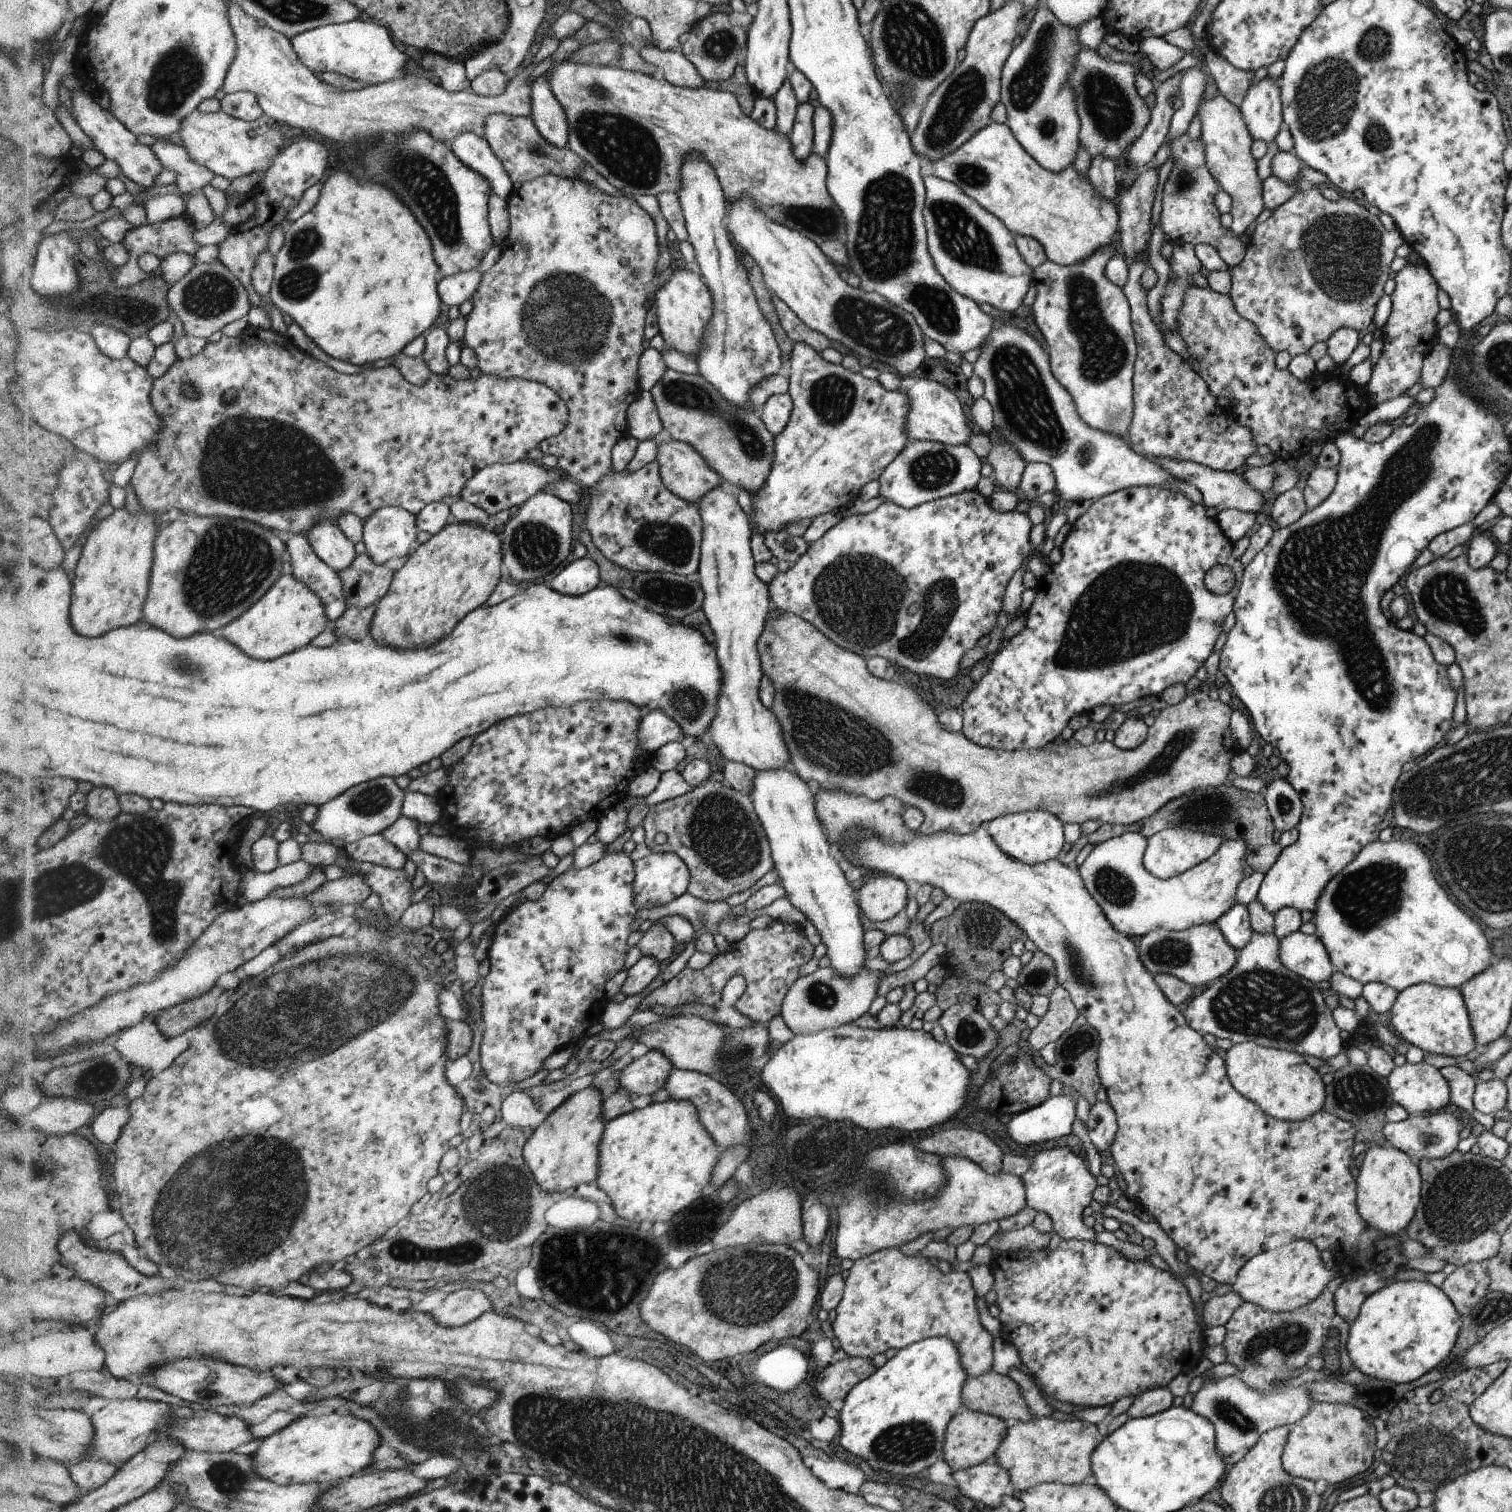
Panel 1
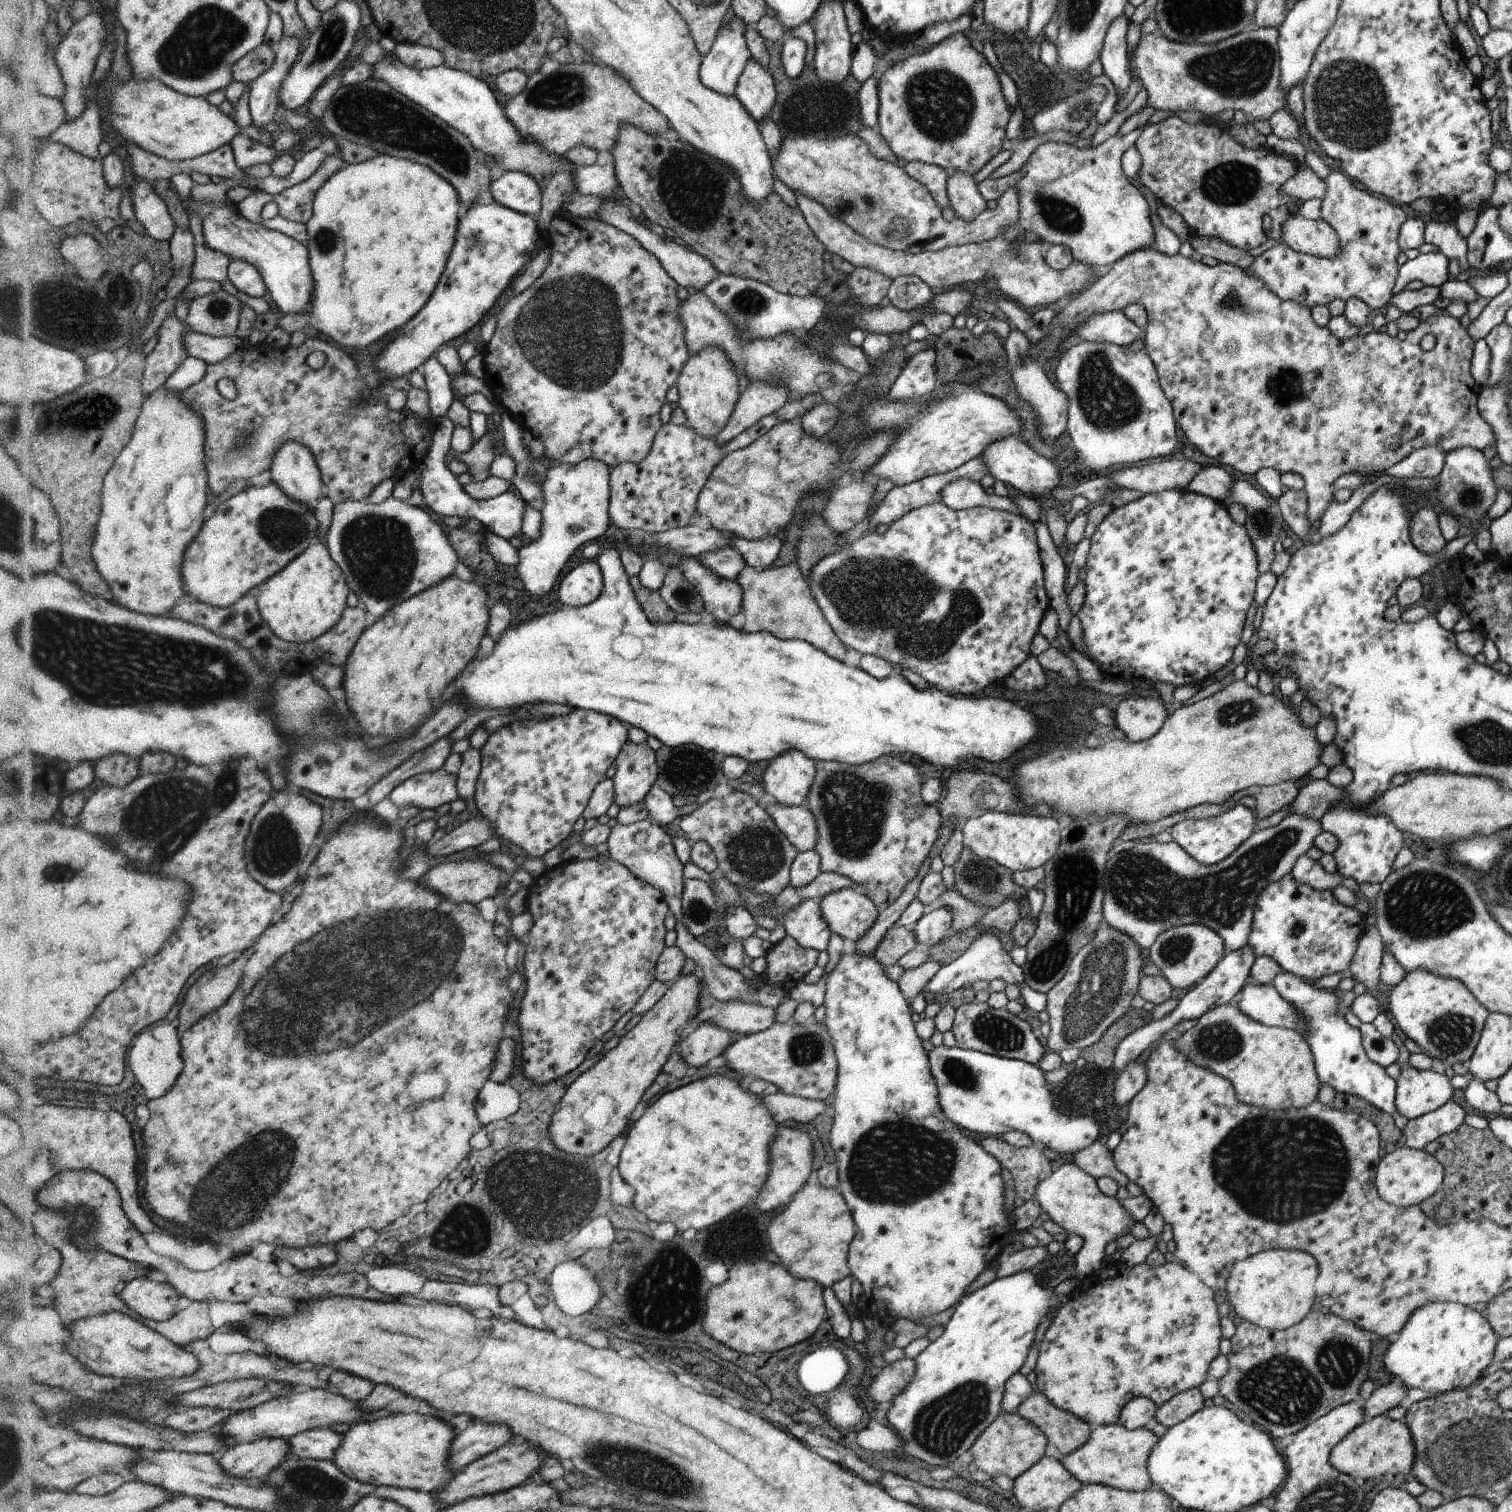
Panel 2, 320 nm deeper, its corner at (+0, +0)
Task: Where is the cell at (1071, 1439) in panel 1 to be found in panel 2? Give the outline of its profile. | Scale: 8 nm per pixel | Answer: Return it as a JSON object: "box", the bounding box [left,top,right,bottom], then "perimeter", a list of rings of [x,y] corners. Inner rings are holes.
{"box":[1060,1423,1158,1491],"perimeter":[[[1115,1423],[1092,1429],[1090,1440],[1075,1452],[1061,1456],[1060,1464],[1082,1485],[1097,1483],[1122,1491],[1142,1491],[1153,1488],[1148,1474],[1148,1456],[1158,1444],[1158,1436],[1148,1428],[1129,1430]]]}

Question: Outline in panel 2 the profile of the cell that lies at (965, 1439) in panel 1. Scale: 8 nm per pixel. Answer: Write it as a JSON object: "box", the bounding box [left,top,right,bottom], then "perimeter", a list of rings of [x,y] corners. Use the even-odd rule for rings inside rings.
{"box":[969,1413,1049,1479],"perimeter":[[[999,1413],[989,1429],[974,1442],[969,1451],[974,1458],[972,1462],[982,1472],[982,1478],[1007,1476],[1014,1479],[1041,1461],[1045,1456],[1047,1444],[1049,1442],[1046,1435],[1040,1428],[1034,1426],[1034,1423],[1028,1422],[1016,1413]]]}

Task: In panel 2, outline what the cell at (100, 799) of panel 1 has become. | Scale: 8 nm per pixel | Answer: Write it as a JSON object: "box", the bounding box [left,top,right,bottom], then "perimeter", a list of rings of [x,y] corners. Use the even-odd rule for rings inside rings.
{"box":[98,754,140,788],"perimeter":[[[112,754],[98,762],[98,778],[108,786],[124,788],[140,776],[140,762],[128,754]]]}

